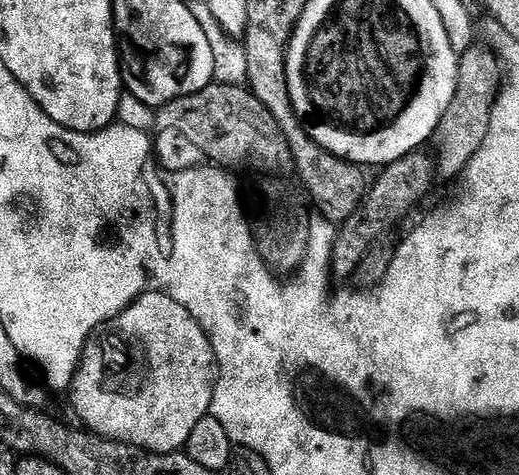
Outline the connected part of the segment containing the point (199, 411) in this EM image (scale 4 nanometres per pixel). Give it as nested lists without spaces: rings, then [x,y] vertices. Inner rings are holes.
[[[144,294],[136,298],[121,314],[115,315],[104,326],[97,327],[90,334],[81,351],[81,361],[77,363],[77,370],[73,374],[73,385],[68,391],[67,397],[73,401],[73,410],[82,427],[90,434],[98,438],[107,438],[111,442],[122,442],[128,446],[134,446],[138,452],[150,454],[176,454],[184,451],[187,444],[187,436],[191,436],[195,424],[203,420],[213,408],[213,384],[215,381],[215,359],[213,350],[209,346],[209,337],[198,326],[197,321],[183,309],[178,302],[172,302],[165,294]]]

